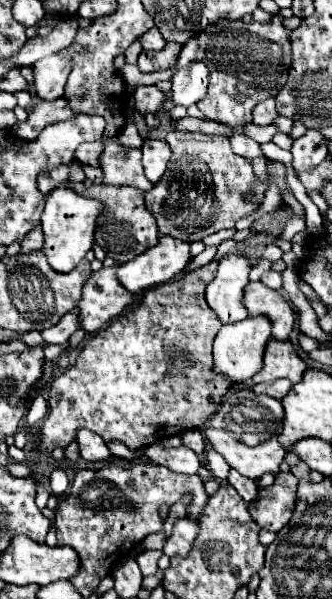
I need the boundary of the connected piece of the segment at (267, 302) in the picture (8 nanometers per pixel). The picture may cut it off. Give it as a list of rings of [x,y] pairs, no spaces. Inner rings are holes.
[[[261,281],[249,283],[245,287],[245,307],[249,309],[249,315],[263,313],[271,319],[275,339],[285,341],[297,325],[295,307],[279,291],[265,287]]]

